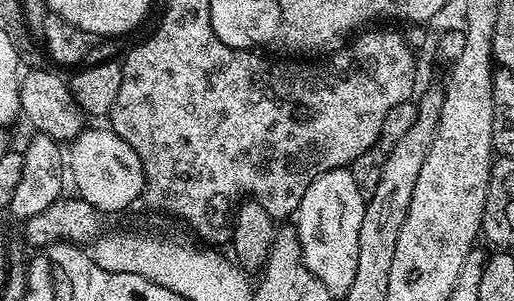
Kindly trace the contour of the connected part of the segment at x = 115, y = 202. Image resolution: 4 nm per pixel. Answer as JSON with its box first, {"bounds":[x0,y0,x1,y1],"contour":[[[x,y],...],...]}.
{"bounds":[68,128,146,215],"contour":[[[83,128],[82,134],[68,145],[68,173],[74,176],[77,196],[83,197],[92,207],[101,210],[104,215],[118,213],[126,209],[134,200],[143,196],[146,187],[144,167],[140,155],[120,139],[113,129]]]}

